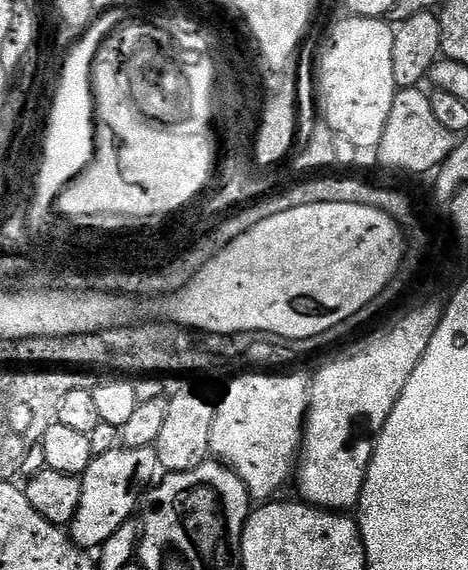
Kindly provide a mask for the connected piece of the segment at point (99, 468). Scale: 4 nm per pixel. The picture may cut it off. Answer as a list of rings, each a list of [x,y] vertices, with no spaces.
[[[153,446],[130,450],[115,448],[93,457],[85,473],[80,475],[79,508],[71,523],[73,545],[100,548],[124,522],[130,521],[138,513],[141,486],[148,487],[154,481],[153,473],[158,473],[158,470],[157,451]]]

